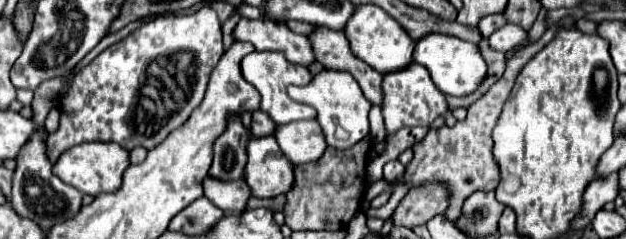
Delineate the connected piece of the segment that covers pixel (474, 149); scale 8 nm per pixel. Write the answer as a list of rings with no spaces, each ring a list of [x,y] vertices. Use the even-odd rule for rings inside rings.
[[[567,17],[567,19],[563,19],[561,23],[557,23],[557,25],[553,25],[551,29],[547,29],[545,35],[543,35],[537,43],[533,43],[533,45],[529,45],[529,47],[525,47],[525,49],[521,49],[521,51],[517,51],[517,53],[509,59],[503,77],[501,77],[481,99],[477,99],[477,101],[468,108],[467,116],[463,121],[456,123],[455,127],[443,125],[443,127],[439,127],[439,129],[429,129],[429,133],[427,133],[419,143],[413,145],[415,155],[413,155],[413,161],[407,165],[403,179],[407,179],[407,181],[411,183],[411,187],[415,187],[417,183],[429,181],[429,179],[445,181],[447,187],[451,189],[451,205],[449,205],[447,211],[445,211],[445,215],[447,215],[449,221],[455,221],[455,217],[459,217],[459,215],[457,215],[457,213],[459,213],[459,205],[463,205],[463,197],[469,197],[469,195],[473,193],[473,189],[483,189],[483,191],[487,191],[487,189],[495,189],[495,187],[499,185],[499,179],[501,179],[501,177],[499,177],[499,165],[497,165],[495,155],[493,155],[493,129],[495,129],[493,125],[497,123],[497,119],[499,119],[499,115],[501,115],[501,111],[503,111],[503,103],[507,101],[507,97],[509,97],[509,93],[511,93],[511,89],[513,89],[513,83],[515,83],[515,79],[517,79],[521,67],[523,67],[543,45],[547,45],[547,41],[555,35],[555,29],[557,29],[559,25],[571,27],[573,23],[575,23],[575,21],[573,21],[571,17]]]

